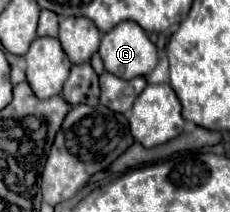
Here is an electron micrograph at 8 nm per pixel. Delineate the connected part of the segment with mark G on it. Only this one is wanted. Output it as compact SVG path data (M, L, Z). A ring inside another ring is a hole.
M129 20L103 34L99 54L105 70L123 80L133 80L137 76L147 78L159 62L155 44L139 24Z

